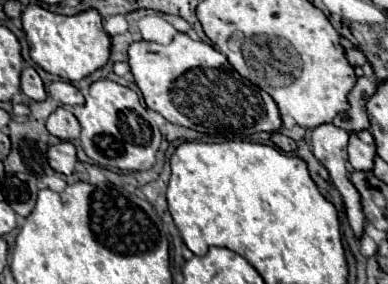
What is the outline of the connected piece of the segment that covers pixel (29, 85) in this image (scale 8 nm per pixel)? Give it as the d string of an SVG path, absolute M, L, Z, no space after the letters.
M31 66L21 72L21 90L23 90L25 96L29 96L35 102L41 102L41 100L47 98L45 88L43 88L43 82L41 82L39 74Z

